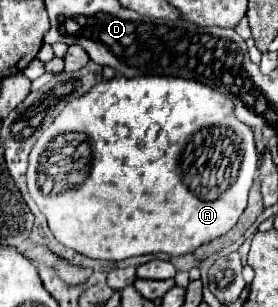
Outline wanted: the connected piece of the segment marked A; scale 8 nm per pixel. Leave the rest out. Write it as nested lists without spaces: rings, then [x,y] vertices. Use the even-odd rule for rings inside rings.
[[[117,75],[111,81],[97,83],[83,97],[73,99],[61,111],[55,123],[41,135],[41,139],[37,139],[29,155],[27,187],[33,201],[39,205],[41,213],[47,217],[49,229],[55,235],[55,239],[77,253],[83,253],[91,259],[109,259],[109,261],[121,261],[127,257],[147,255],[147,253],[167,253],[173,257],[181,257],[181,255],[193,253],[199,245],[225,235],[237,223],[237,219],[247,207],[247,193],[253,185],[257,167],[259,167],[259,153],[255,147],[253,129],[241,123],[233,115],[233,101],[225,99],[219,91],[205,87],[203,83],[181,79],[181,77],[139,75],[139,77],[127,79],[123,75]]]

